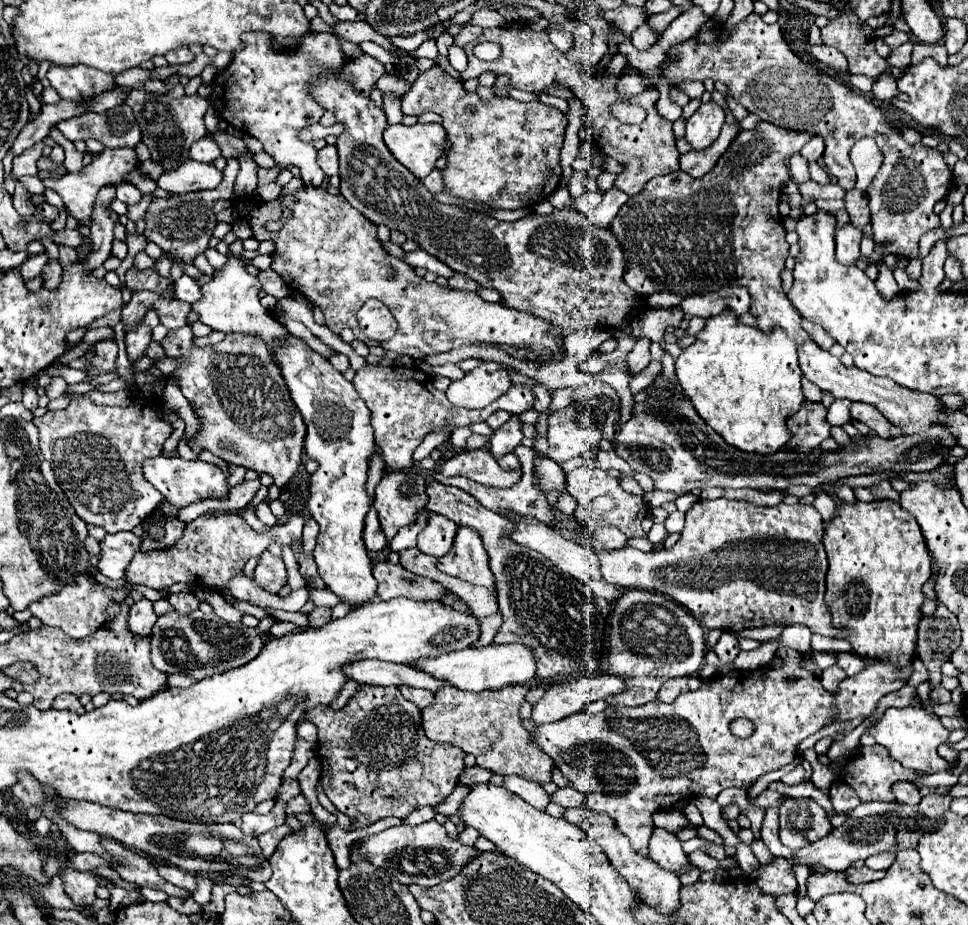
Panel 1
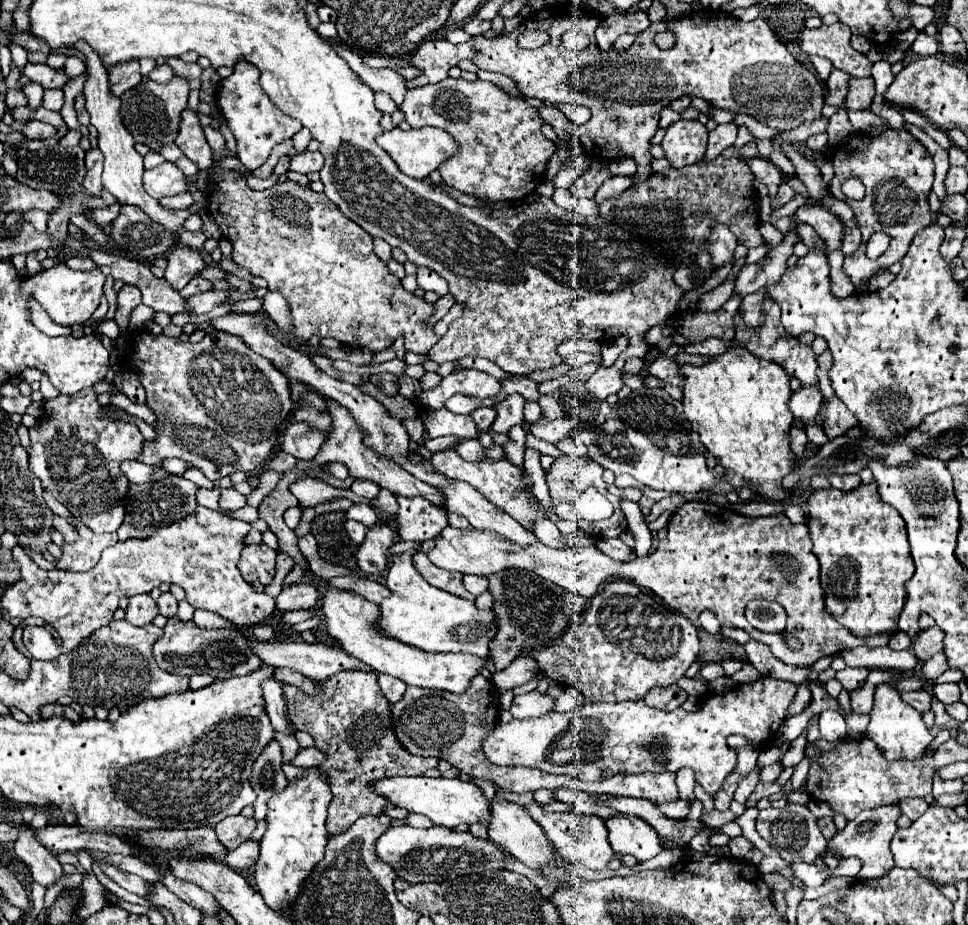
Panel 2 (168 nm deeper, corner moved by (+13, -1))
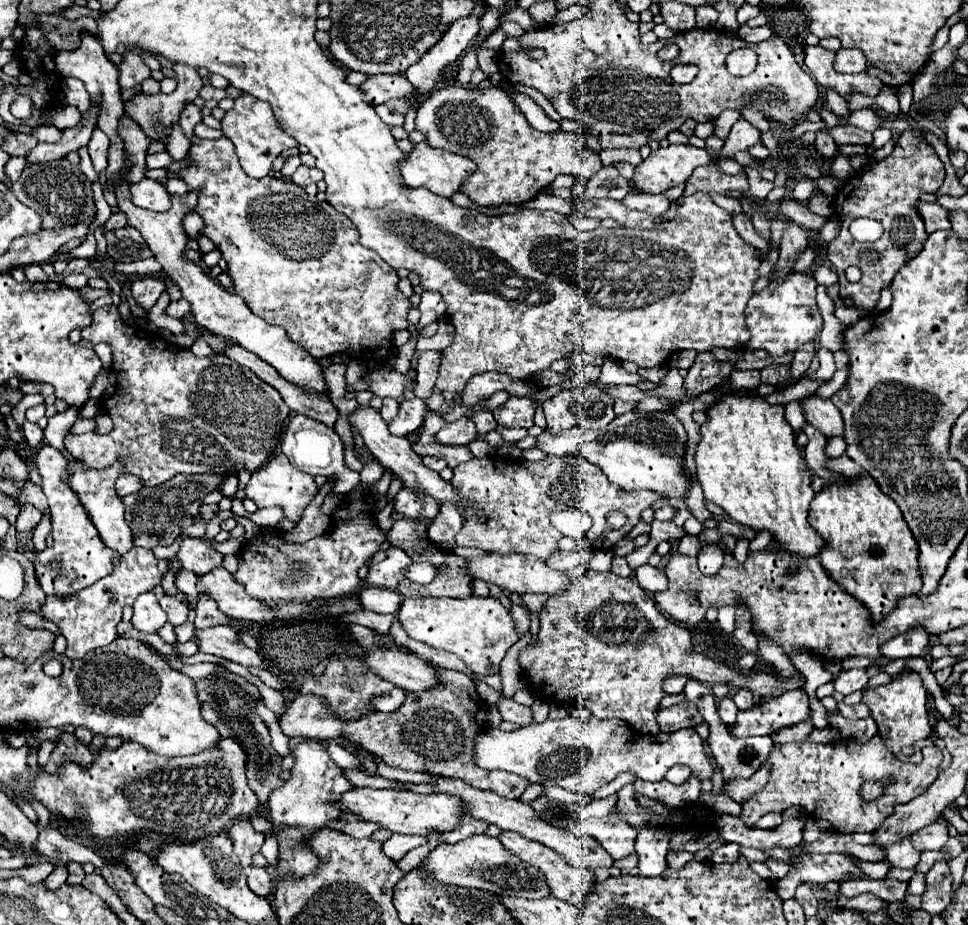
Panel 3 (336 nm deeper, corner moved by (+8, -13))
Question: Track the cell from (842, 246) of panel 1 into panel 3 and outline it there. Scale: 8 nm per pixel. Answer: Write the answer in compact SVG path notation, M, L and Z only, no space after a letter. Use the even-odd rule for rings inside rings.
M784 197L784 199L780 199L780 201L778 201L778 205L780 205L780 213L782 213L782 217L784 217L784 219L794 221L794 223L798 223L798 225L802 225L802 227L806 227L806 229L818 231L818 229L826 223L826 219L824 219L824 217L820 217L820 215L812 213L806 205L802 205L802 203L794 201L792 197Z

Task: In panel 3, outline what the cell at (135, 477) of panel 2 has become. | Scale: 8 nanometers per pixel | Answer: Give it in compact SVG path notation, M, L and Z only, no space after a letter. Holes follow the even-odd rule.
M120 475L118 477L118 481L116 481L116 493L120 495L120 497L124 497L124 495L130 495L130 493L136 493L138 489L142 487L142 483L140 483L140 479L136 477L136 475Z

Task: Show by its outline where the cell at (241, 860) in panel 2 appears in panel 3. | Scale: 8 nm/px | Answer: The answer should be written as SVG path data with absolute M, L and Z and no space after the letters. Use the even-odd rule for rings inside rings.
M254 865L246 867L244 871L246 871L246 877L248 877L248 887L256 895L268 899L272 895L272 889L274 889L274 885L272 885L272 873L268 869L260 869L260 867L254 867Z

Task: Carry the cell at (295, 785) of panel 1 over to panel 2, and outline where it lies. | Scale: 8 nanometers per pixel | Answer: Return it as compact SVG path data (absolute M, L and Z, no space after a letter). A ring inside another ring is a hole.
M273 741L253 763L251 771L251 787L257 795L253 809L255 809L255 819L265 819L267 815L267 801L275 795L281 793L289 783L285 779L285 773L281 771L283 757L281 757L281 747L277 741Z

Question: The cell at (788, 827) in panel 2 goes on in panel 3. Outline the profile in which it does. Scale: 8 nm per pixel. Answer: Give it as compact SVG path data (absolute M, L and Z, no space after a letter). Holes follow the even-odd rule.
M826 853L826 855L802 855L796 859L796 865L790 869L786 879L776 881L776 893L782 899L792 899L794 891L800 883L824 885L828 881L848 881L848 879L864 879L866 875L852 861L852 857L842 853Z

